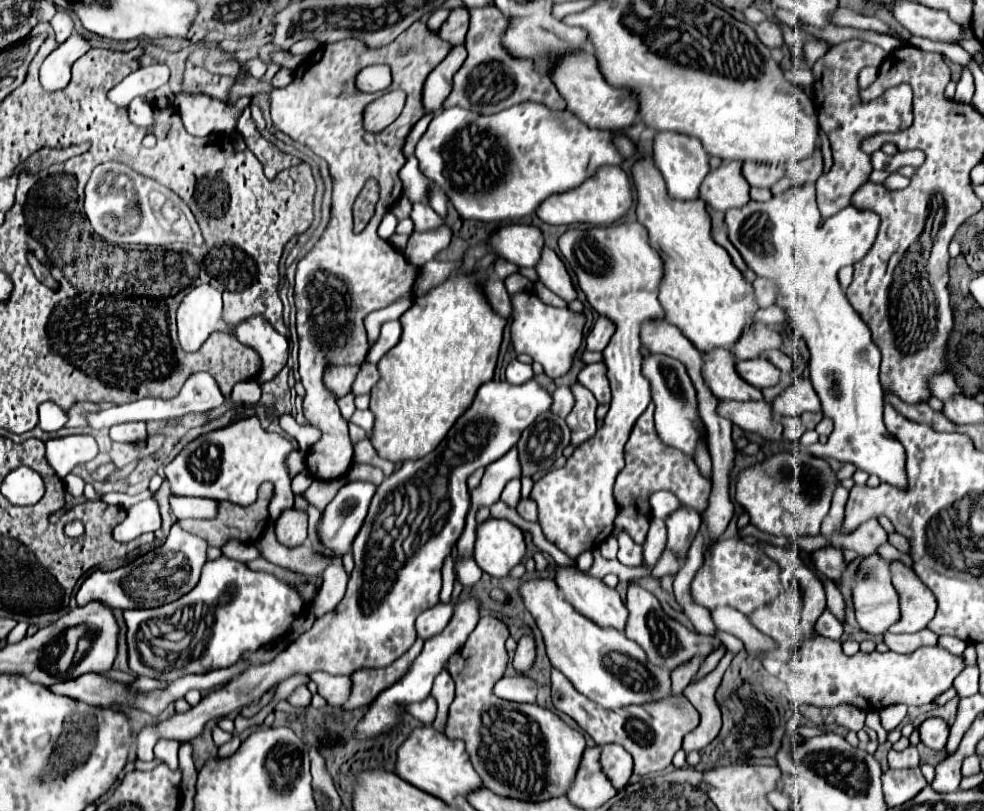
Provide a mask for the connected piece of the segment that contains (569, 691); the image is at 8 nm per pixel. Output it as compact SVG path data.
M551 668L551 700L559 712L565 712L579 724L597 746L621 744L633 756L633 774L637 776L665 770L671 764L673 754L681 748L683 736L699 724L699 712L683 694L663 698L661 702L657 700L645 702L641 706L631 704L625 708L607 710L595 704L593 700L587 700L587 696L583 696L581 692L577 692L575 686L555 668Z

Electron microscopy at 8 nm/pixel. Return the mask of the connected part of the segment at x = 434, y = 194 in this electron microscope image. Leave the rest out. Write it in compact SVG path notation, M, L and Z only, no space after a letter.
M431 183L429 191L428 204L435 210L435 212L443 219L447 216L447 198L445 194L437 189Z

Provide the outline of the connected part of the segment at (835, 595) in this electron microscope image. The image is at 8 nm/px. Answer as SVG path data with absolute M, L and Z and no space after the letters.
M815 568L815 575L821 582L823 582L823 588L825 588L825 594L827 594L827 608L843 622L845 620L845 616L843 616L843 596L841 596L841 592L839 592L839 588L831 582L831 580L827 579L827 577L821 573L817 568Z

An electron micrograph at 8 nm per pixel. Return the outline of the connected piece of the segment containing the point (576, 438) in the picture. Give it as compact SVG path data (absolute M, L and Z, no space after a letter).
M579 382L571 384L569 390L573 392L575 404L573 410L567 414L565 422L571 428L571 444L579 446L581 442L585 442L587 438L591 438L597 430L597 420L595 420L595 410L597 410L597 400L595 396L581 386Z

